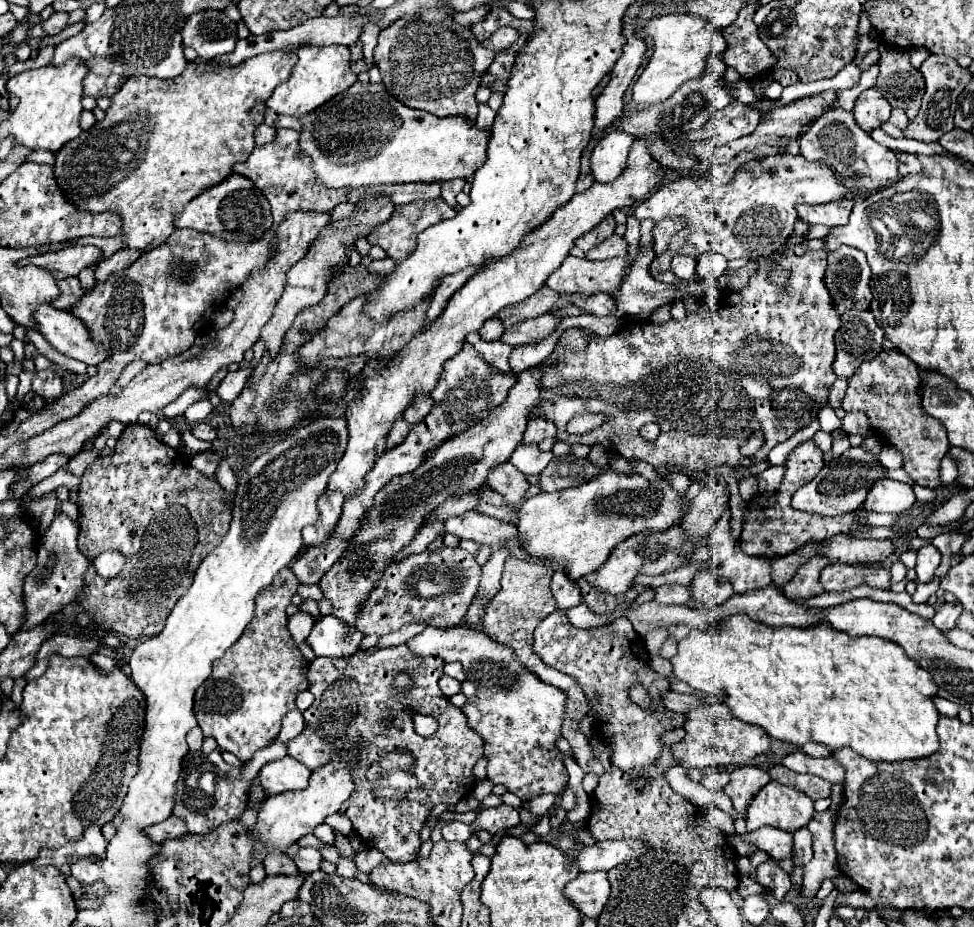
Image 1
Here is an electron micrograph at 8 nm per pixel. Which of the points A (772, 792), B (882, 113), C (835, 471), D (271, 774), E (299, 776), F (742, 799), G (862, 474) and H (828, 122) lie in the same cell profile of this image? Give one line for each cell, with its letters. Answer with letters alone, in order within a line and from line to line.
A
B
C G
D E
F
H

